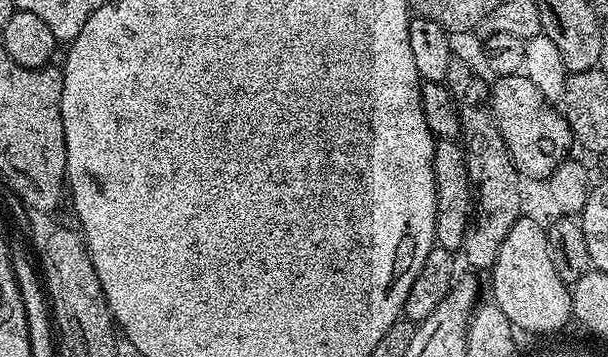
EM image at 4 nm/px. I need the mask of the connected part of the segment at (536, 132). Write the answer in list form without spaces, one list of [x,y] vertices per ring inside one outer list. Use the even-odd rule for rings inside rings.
[[[524,73],[496,78],[491,85],[491,96],[493,99],[493,117],[503,135],[503,143],[507,143],[508,153],[512,156],[518,173],[527,181],[531,179],[541,181],[541,183],[546,182],[552,177],[558,166],[566,160],[567,154],[565,152],[575,143],[570,125],[564,114],[552,106],[554,104]]]

